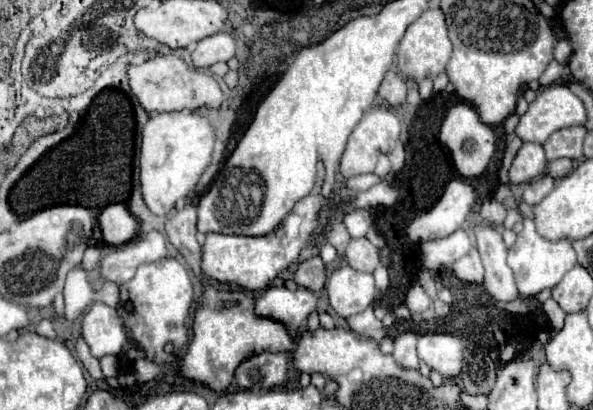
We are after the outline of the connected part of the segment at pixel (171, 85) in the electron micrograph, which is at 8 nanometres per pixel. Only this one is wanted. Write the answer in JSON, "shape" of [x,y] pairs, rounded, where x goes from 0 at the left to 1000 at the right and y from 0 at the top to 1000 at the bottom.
{"shape":[[[263,134],[250,149],[226,159],[219,154],[216,168],[216,198],[223,212],[223,227],[229,232],[233,251],[246,276],[273,276],[273,271],[331,271],[331,266],[371,266],[378,232],[371,222],[371,207],[354,178],[341,178],[331,163],[320,163],[307,139],[300,134]]]}

